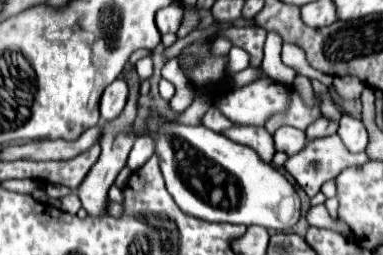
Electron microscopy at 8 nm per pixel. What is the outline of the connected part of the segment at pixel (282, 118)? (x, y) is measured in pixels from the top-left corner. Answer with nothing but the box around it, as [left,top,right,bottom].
[265,86,321,134]

